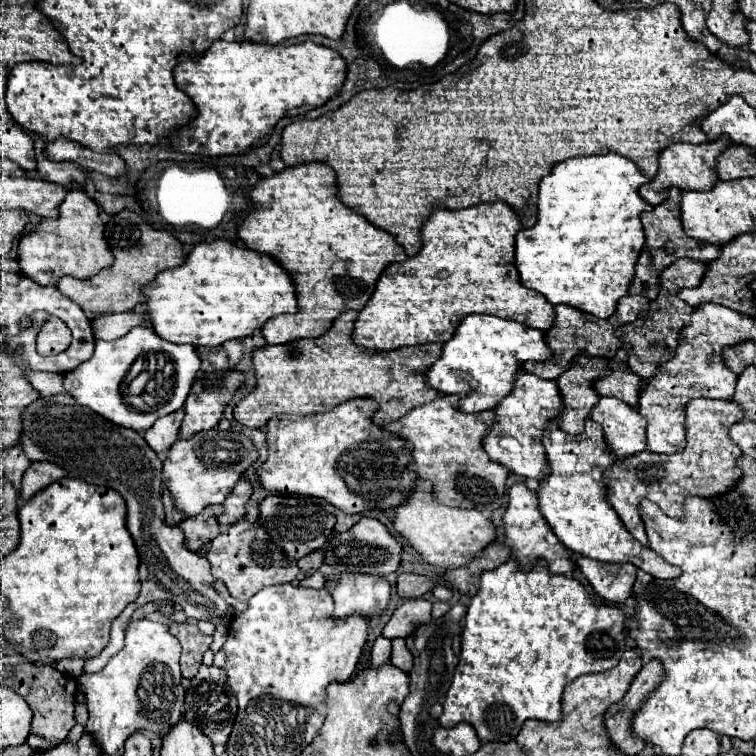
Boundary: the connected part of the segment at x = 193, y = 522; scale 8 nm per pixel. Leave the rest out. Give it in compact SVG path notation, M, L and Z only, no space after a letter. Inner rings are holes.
M209 506L201 514L193 518L185 518L179 528L185 532L185 546L193 552L201 550L201 546L209 544L219 534L219 524L215 520L219 506Z

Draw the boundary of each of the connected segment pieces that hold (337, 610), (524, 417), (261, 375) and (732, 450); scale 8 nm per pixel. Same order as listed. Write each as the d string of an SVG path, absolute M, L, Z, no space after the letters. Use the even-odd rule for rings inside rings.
M341 574L339 578L341 578L339 584L331 590L333 600L335 600L335 608L333 608L331 616L335 620L341 620L341 618L347 618L353 614L367 616L371 620L375 616L381 616L385 612L385 608L389 606L391 588L389 588L389 582L383 580L381 576L377 576L377 574Z
M519 372L513 384L513 392L509 392L509 396L505 396L505 400L501 400L501 404L497 404L497 408L493 410L495 420L493 424L489 424L489 430L483 438L483 450L487 452L489 460L503 464L509 472L523 478L545 478L547 462L545 450L541 446L541 436L549 420L557 416L561 406L563 402L555 380L541 380L539 376Z
M347 310L333 320L331 328L319 338L255 348L251 364L257 384L255 390L233 408L233 418L243 426L263 428L269 418L279 414L307 416L327 412L351 398L373 398L379 408L371 420L377 426L385 426L399 420L411 408L443 396L425 384L425 370L437 360L441 344L415 344L397 350L357 348L351 340L355 318L357 312Z
M693 398L685 406L685 434L687 446L677 454L653 454L639 452L623 460L615 460L613 466L603 470L603 484L607 488L607 502L619 514L627 532L647 544L645 528L639 518L639 498L647 498L667 514L681 516L681 504L685 496L715 496L723 494L739 480L741 470L737 468L737 458L741 450L729 440L727 428L741 418L741 408L729 400L709 400Z

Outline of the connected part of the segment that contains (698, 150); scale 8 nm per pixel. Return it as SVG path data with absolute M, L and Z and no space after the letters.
M719 138L719 140L713 140L713 142L705 142L705 144L685 144L685 142L671 144L669 148L659 152L657 176L653 180L649 180L649 184L643 184L639 188L639 196L645 202L649 202L651 206L655 206L655 204L661 204L667 198L667 188L671 188L671 186L681 188L681 190L701 190L701 192L711 190L713 184L719 180L715 170L713 170L713 164L715 164L717 154L725 146L729 146L729 138L725 138L725 140Z

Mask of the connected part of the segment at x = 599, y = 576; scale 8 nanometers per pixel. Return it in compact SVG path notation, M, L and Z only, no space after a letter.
M577 558L577 568L589 580L593 590L607 602L625 602L635 582L633 564L603 564L591 558Z

